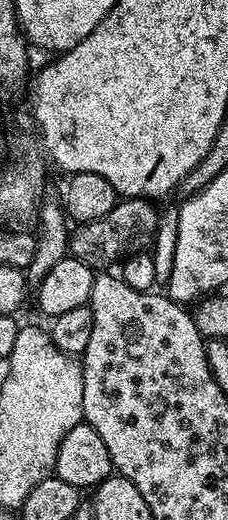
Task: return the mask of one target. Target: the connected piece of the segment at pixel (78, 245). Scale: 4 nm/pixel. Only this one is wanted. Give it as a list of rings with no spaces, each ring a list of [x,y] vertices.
[[[125,198],[117,201],[106,216],[93,222],[79,223],[68,235],[69,255],[93,268],[112,268],[119,258],[127,259],[127,254],[147,251],[156,237],[158,221],[158,210],[152,206],[155,205],[146,198]]]

